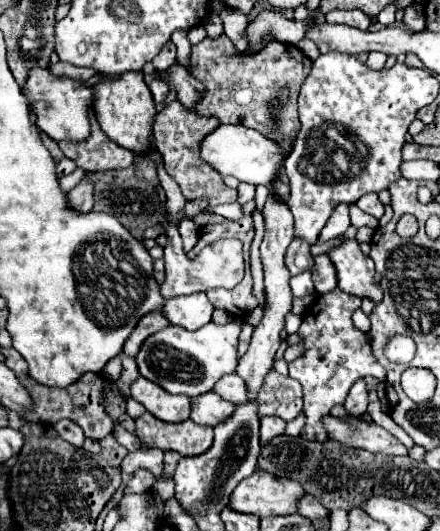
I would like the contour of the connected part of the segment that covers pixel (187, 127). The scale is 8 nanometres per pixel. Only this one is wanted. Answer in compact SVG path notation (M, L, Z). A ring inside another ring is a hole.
M171 101L163 111L159 111L157 121L155 121L155 145L163 155L167 173L179 183L181 193L187 201L207 197L211 207L221 205L221 203L233 203L237 199L237 191L229 189L223 183L223 177L219 177L209 165L203 165L203 161L199 161L197 157L199 141L217 125L219 121L215 117L201 117L197 113L191 113L177 101Z

